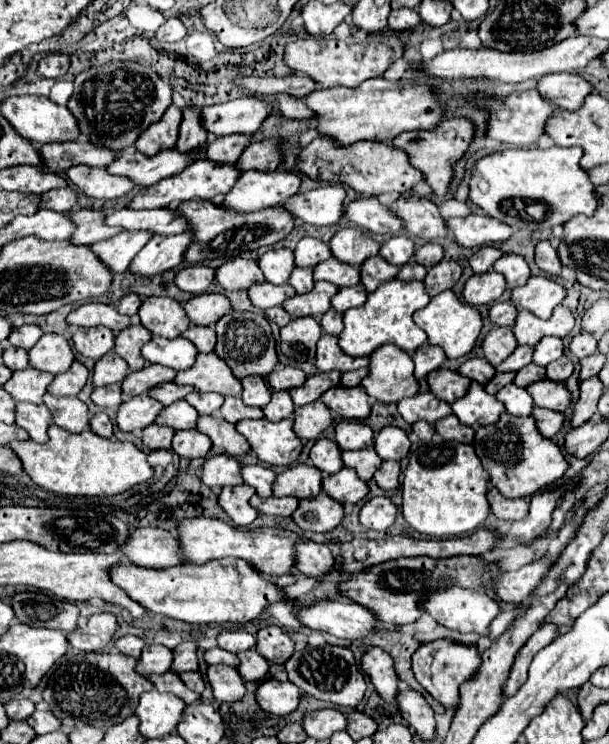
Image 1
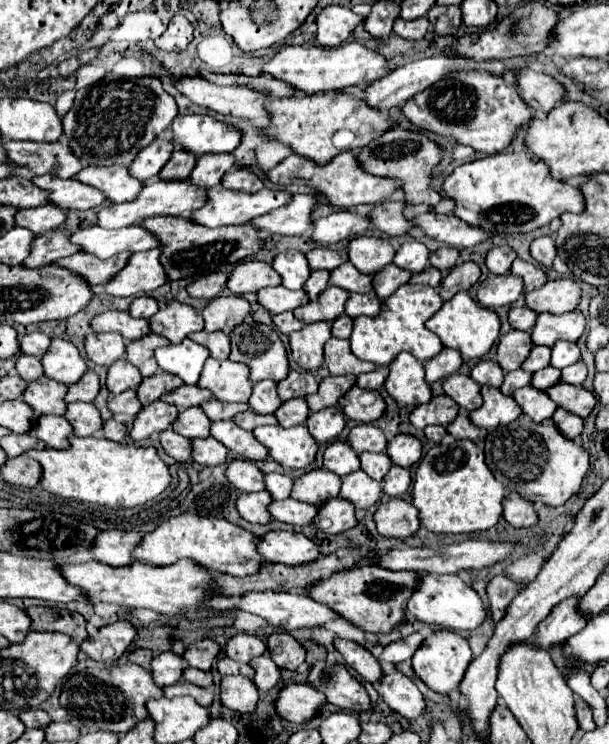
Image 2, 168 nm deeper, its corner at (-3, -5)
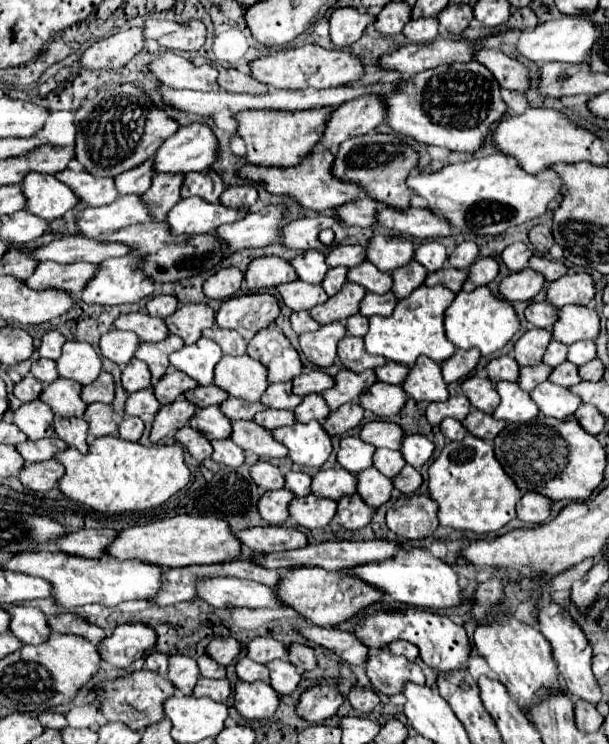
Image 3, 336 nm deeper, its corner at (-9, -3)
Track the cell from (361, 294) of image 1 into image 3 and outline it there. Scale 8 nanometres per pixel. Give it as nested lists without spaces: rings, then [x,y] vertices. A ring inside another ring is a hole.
[[[366,292],[366,298],[362,300],[362,306],[360,306],[360,312],[364,316],[390,316],[396,308],[396,296],[394,292],[386,292],[386,294],[372,294],[372,292]]]

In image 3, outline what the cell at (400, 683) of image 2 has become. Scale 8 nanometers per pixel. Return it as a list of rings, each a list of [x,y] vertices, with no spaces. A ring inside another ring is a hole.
[[[382,650],[376,656],[368,654],[366,660],[366,676],[372,682],[372,686],[390,696],[402,692],[402,682],[412,680],[418,684],[424,684],[424,674],[418,664],[406,660],[404,656],[396,656],[390,650]]]

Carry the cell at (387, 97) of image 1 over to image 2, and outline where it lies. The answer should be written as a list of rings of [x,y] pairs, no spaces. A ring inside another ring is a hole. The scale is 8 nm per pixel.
[[[314,94],[314,96],[300,96],[300,98],[294,96],[294,98],[282,98],[282,100],[274,98],[266,102],[266,108],[272,114],[272,122],[266,128],[266,134],[282,144],[292,146],[294,152],[318,164],[328,164],[328,160],[332,160],[334,156],[338,156],[340,152],[347,151],[349,148],[358,150],[364,144],[370,144],[372,140],[380,138],[390,128],[398,126],[394,118],[380,112],[378,108],[368,106],[362,98],[354,94],[338,94],[338,96]],[[342,128],[348,128],[348,130],[342,130]],[[353,140],[354,144],[352,144]]]

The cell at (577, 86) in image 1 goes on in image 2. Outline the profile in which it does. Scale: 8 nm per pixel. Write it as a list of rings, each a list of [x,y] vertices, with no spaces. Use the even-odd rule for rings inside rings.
[[[532,68],[514,72],[514,82],[522,90],[524,100],[532,108],[536,108],[536,102],[538,102],[540,110],[544,112],[550,112],[556,104],[560,104],[566,98],[566,88],[560,82],[556,82],[556,78],[544,72],[536,72]]]

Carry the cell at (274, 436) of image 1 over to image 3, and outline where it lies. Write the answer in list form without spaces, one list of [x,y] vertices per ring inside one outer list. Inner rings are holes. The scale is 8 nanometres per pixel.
[[[312,420],[308,424],[296,422],[294,426],[276,428],[272,430],[272,434],[290,450],[290,460],[300,466],[320,468],[332,452],[330,436],[318,420]]]

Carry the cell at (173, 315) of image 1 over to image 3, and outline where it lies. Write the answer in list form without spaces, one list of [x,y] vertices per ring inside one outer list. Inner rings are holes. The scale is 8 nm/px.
[[[184,304],[166,318],[166,326],[172,334],[180,336],[184,344],[194,344],[206,328],[216,324],[214,316],[216,312],[208,304]]]

